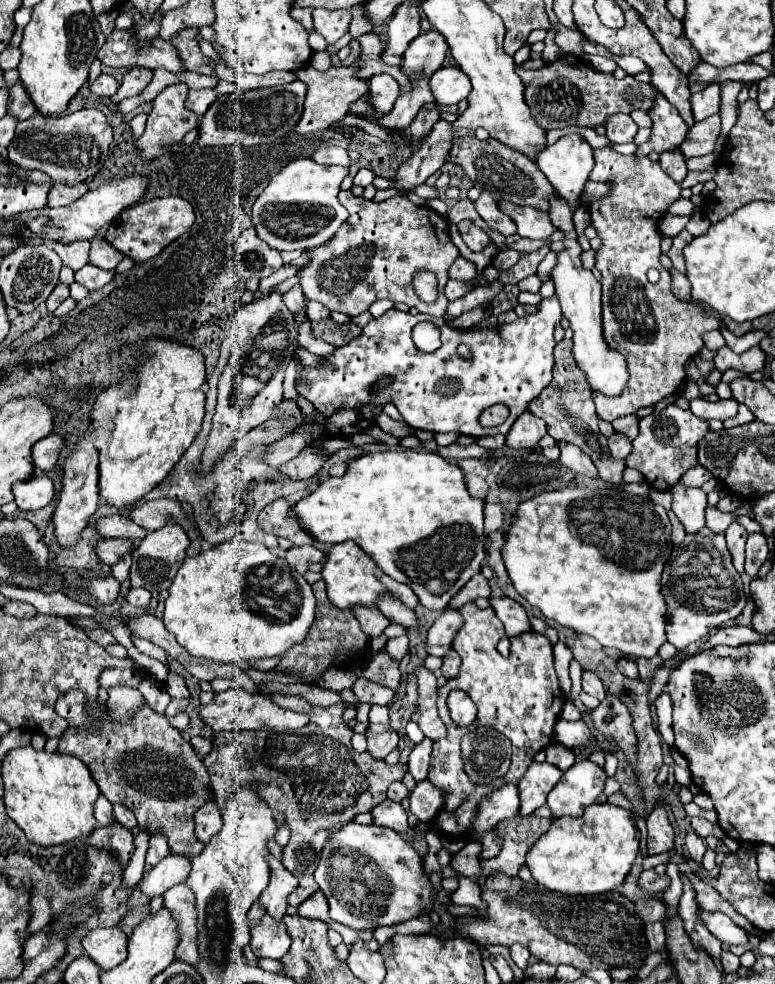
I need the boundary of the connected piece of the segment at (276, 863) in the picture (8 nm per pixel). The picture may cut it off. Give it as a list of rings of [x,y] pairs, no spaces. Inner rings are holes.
[[[270,856],[270,886],[260,894],[260,904],[266,908],[266,914],[270,914],[276,922],[282,922],[288,908],[288,894],[294,892],[298,886],[298,880],[282,866],[280,860]]]

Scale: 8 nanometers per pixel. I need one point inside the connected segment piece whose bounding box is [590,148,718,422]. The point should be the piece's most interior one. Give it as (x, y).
(657, 333)

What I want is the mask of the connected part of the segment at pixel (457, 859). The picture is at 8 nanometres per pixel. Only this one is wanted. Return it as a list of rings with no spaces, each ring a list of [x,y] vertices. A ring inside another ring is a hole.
[[[473,839],[470,840],[450,862],[450,866],[460,874],[466,876],[474,882],[480,880],[482,874],[482,866],[480,866],[479,854],[482,850],[481,844]]]

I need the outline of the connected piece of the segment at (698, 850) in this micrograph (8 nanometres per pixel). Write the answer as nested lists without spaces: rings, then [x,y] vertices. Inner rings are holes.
[[[688,830],[688,834],[686,834],[686,850],[688,850],[688,854],[690,854],[692,860],[700,862],[702,856],[704,856],[704,852],[706,852],[704,838],[700,838],[694,830]]]

